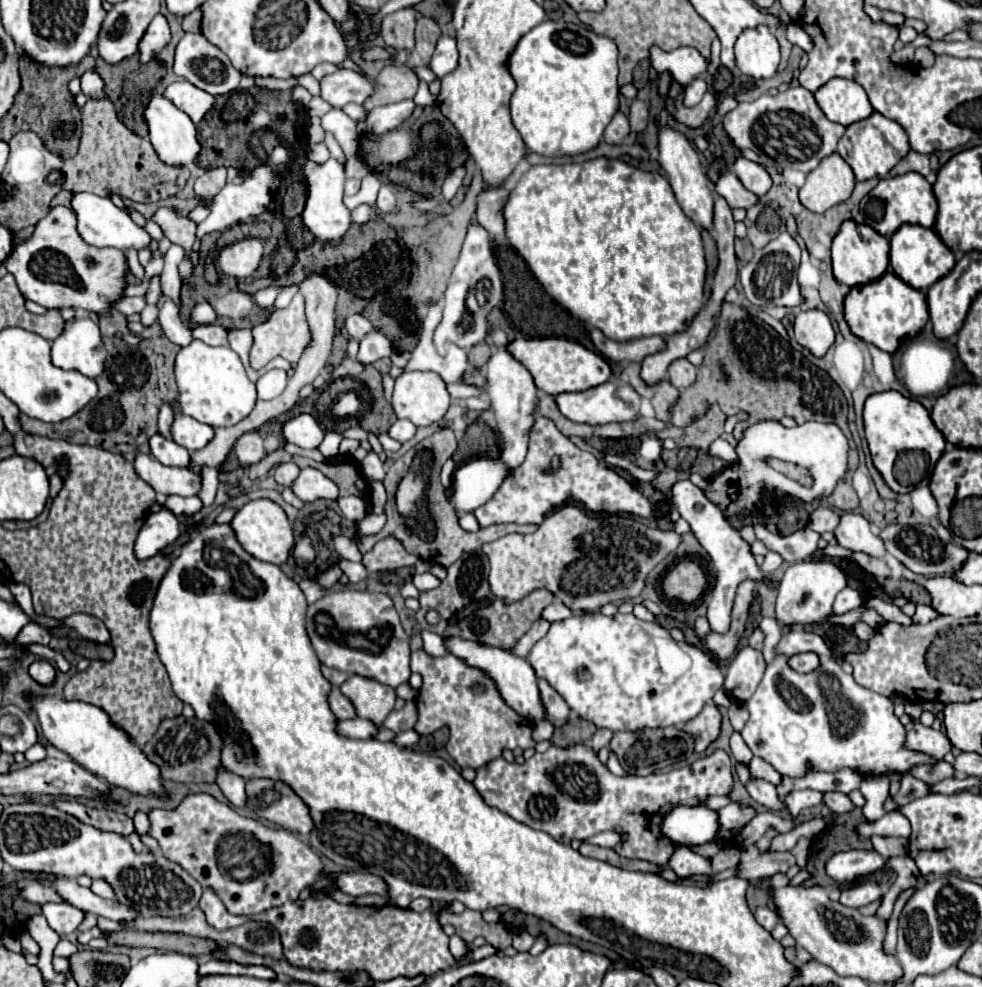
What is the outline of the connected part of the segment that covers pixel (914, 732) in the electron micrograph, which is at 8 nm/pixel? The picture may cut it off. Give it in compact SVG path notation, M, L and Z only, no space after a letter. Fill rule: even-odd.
M921 723L911 725L911 729L907 731L907 747L929 753L935 759L943 759L953 749L953 745L945 733L935 731L931 727L923 727Z

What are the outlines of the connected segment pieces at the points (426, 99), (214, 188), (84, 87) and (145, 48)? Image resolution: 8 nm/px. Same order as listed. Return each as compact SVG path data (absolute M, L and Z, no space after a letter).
M421 81L421 85L419 85L419 91L417 91L417 95L415 95L415 99L413 99L417 105L421 105L421 107L427 107L427 105L437 105L437 99L429 93L429 87L427 87L427 83L425 81Z
M217 167L217 169L209 169L205 171L203 177L199 177L195 181L195 193L201 197L215 197L227 183L227 169L225 167Z
M87 71L81 75L81 91L85 95L103 95L103 81L93 73L93 71Z
M157 15L147 33L143 35L141 43L139 43L139 57L143 63L147 63L151 57L155 57L171 39L171 33L169 33L169 25L167 25L167 19L163 15Z

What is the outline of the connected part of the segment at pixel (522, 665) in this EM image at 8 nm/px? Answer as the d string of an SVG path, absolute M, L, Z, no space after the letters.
M449 637L445 639L447 643L447 649L449 653L453 653L455 657L461 657L465 659L469 665L473 667L479 667L481 671L485 671L495 683L497 683L497 689L501 693L501 697L505 699L505 703L515 709L521 717L527 717L531 723L535 721L543 721L547 719L547 713L543 709L543 701L539 697L539 687L537 687L537 675L535 671L531 669L529 661L527 659L521 659L521 657L515 657L499 647L489 647L489 645L479 645L475 641L465 641L465 639L459 639L459 637Z

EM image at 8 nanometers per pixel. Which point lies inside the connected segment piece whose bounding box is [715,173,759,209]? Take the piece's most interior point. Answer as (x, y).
(728, 186)

